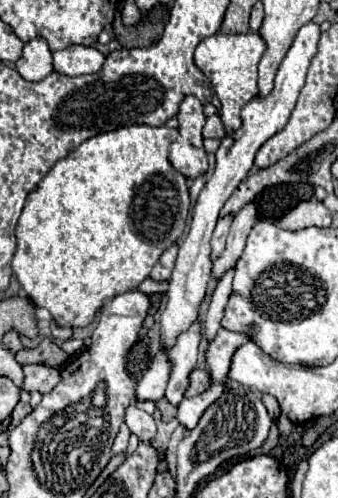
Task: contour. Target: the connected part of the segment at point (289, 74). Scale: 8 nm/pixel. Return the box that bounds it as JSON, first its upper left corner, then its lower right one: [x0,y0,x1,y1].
[161,23,319,345]

